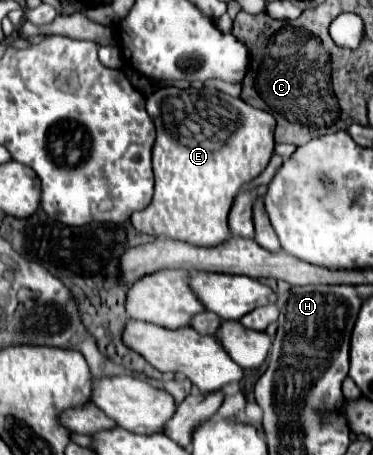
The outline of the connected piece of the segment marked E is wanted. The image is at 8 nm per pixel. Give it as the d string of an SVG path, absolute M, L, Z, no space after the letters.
M165 86L165 88L159 88L157 92L153 92L149 98L147 98L147 112L149 116L153 118L155 122L155 128L157 128L157 140L155 140L155 146L153 146L153 174L155 174L155 194L153 194L153 200L151 204L145 208L145 210L139 210L139 212L133 212L131 214L131 222L133 226L139 230L139 232L145 232L145 234L153 234L153 236L161 236L161 238L175 238L175 240L181 240L181 242L189 242L189 244L195 244L195 246L217 246L221 242L225 242L231 234L229 234L229 228L227 228L227 214L229 214L229 208L233 204L233 198L235 194L239 192L239 186L245 184L245 182L251 182L253 178L257 178L271 154L273 154L273 130L275 130L275 118L265 112L265 110L259 110L259 108L251 108L249 104L245 104L243 100L239 98L233 98L229 94L223 94L223 92L215 92L215 94L207 94L199 88L187 88L187 90L181 90L181 88L175 88L175 86Z

